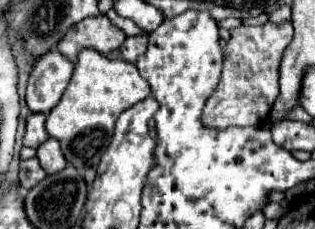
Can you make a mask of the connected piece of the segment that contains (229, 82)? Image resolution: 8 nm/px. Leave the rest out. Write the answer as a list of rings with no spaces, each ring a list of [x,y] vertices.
[[[291,21],[283,25],[265,23],[261,27],[243,27],[231,31],[231,41],[225,47],[223,75],[217,91],[209,97],[201,123],[209,129],[227,129],[227,127],[247,127],[261,125],[279,95],[279,63],[285,47],[293,37]]]

